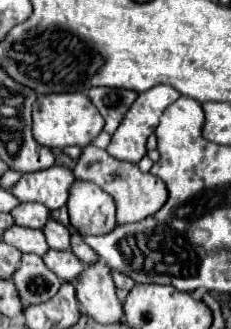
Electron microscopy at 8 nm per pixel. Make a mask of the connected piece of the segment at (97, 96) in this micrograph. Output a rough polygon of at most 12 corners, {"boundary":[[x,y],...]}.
{"boundary":[[91,88],[87,96],[113,134],[137,92]]}

